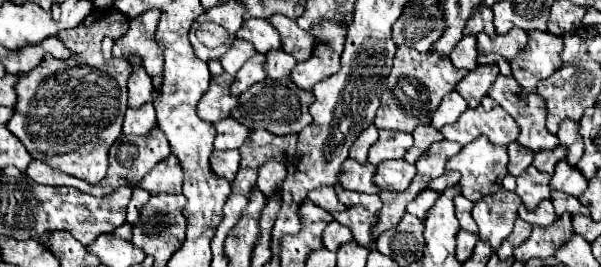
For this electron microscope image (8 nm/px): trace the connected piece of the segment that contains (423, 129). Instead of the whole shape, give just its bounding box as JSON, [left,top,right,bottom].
[404,125,444,163]

